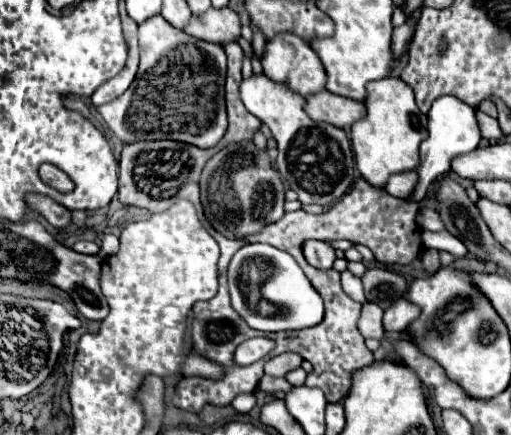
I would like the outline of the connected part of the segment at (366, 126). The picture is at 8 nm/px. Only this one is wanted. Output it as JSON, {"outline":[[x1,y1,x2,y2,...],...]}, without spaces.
{"outline":[[385,77,367,85,365,97,367,115,351,127,351,147,359,173,375,187,383,187,389,175,411,171,419,163,419,143,428,136,427,116,415,105,415,97,409,85,401,79]]}

